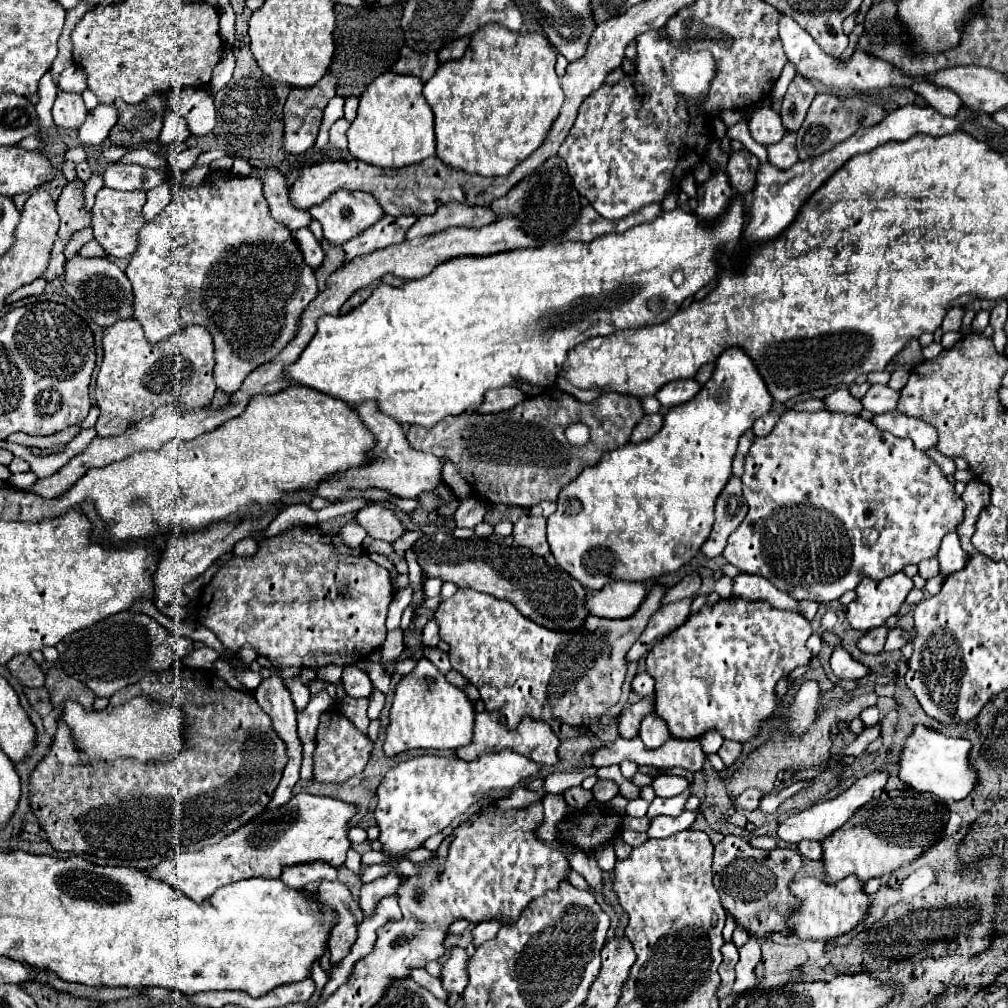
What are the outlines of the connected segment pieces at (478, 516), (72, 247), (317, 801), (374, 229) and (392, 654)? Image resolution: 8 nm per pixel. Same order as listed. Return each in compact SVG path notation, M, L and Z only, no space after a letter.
M468 497L468 499L460 501L460 507L456 509L454 519L456 519L458 527L468 527L470 529L470 527L476 527L478 523L482 523L484 515L486 515L486 507L480 505L476 499Z
M88 227L88 229L82 229L82 231L78 231L78 233L72 237L72 241L66 245L64 251L74 251L74 255L76 255L78 249L80 249L82 245L86 245L90 239L92 239L92 229L90 229L90 227Z
M300 793L294 795L284 809L268 813L268 819L264 815L258 815L254 817L254 821L248 821L246 825L242 825L242 829L224 837L216 845L208 845L192 853L178 853L168 861L158 863L148 875L170 883L194 901L204 901L218 887L234 881L252 877L280 879L282 869L290 865L326 861L332 867L340 867L344 865L346 851L350 849L346 823L354 813L354 805Z
M384 215L376 225L372 225L370 229L366 229L364 233L360 233L358 237L350 239L344 245L346 251L346 261L358 257L358 255L366 255L366 253L374 253L376 249L384 249L388 245L396 245L404 239L408 227L414 223L414 217L390 217Z
M390 631L384 645L380 647L382 653L382 673L386 675L386 665L390 665L400 653L404 651L404 641L402 641L402 631Z

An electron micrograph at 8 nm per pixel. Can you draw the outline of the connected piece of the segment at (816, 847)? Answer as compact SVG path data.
M804 840L802 842L802 855L810 860L819 861L821 859L821 845L819 841Z

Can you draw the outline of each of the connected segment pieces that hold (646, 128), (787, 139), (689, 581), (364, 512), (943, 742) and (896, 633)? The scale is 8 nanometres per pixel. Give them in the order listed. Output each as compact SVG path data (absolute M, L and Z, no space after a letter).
M662 29L646 31L638 35L636 41L636 77L628 75L614 87L602 85L598 91L590 93L590 97L580 105L578 117L558 151L558 157L568 165L568 173L578 193L586 197L602 217L622 219L648 203L662 203L664 193L676 187L684 173L692 171L698 163L704 163L706 147L712 139L710 121L696 109L696 101L708 93L710 81L714 79L716 63L710 53L674 49Z
M786 131L782 141L772 143L768 149L768 161L778 169L790 169L798 161L798 149L796 149L796 133Z
M694 571L690 575L686 575L682 581L678 581L674 587L668 589L666 593L666 603L676 603L680 599L686 599L686 597L694 597L700 589L700 575Z
M366 505L356 513L356 523L368 533L372 539L382 539L382 541L396 541L406 529L402 527L400 519L384 505Z
M916 725L906 737L904 747L898 755L898 777L906 783L906 787L920 793L932 793L940 799L964 799L976 783L976 773L968 763L968 751L968 739L946 737L934 729Z
M894 627L890 629L890 637L886 637L886 645L884 645L884 651L894 651L894 649L900 649L908 639L914 637L914 631L904 631L900 627Z

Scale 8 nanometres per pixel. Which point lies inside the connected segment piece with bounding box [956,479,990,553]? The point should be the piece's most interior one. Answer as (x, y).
(975, 497)

